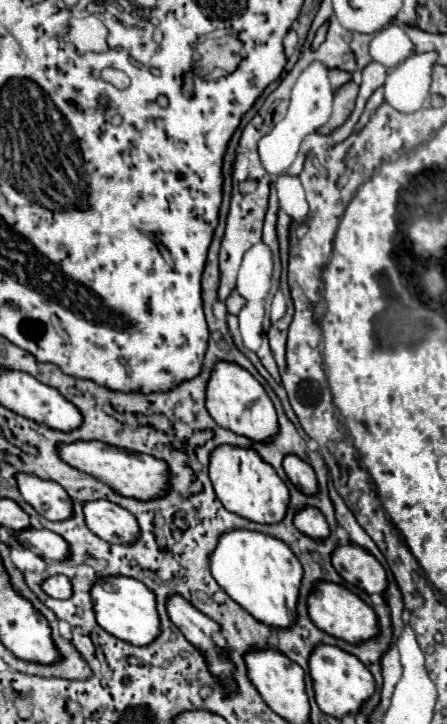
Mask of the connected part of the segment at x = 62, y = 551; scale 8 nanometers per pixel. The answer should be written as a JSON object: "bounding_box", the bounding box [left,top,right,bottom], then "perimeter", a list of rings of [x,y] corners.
{"bounding_box":[16,528,68,560],"perimeter":[[[24,528],[16,532],[16,540],[44,560],[64,560],[68,554],[68,544],[62,540],[62,536],[46,528]]]}

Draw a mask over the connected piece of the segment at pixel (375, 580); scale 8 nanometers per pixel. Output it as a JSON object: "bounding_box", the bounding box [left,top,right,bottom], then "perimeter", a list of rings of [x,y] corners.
{"bounding_box":[332,544,386,594],"perimeter":[[[340,544],[332,552],[332,566],[350,584],[368,594],[382,594],[386,590],[386,572],[382,564],[358,544]]]}

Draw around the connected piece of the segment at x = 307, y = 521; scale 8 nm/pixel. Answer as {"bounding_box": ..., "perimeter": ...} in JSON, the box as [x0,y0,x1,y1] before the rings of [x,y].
{"bounding_box":[294,506,330,536],"perimeter":[[[302,506],[294,512],[294,526],[300,532],[306,532],[308,536],[328,536],[330,532],[322,512],[312,506]]]}

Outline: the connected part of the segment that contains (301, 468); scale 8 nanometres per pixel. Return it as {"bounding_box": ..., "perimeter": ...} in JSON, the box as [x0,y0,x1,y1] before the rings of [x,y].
{"bounding_box":[282,454,318,494],"perimeter":[[[286,454],[282,466],[284,466],[286,476],[290,478],[290,482],[292,482],[298,490],[302,490],[302,492],[306,492],[306,494],[314,494],[314,492],[318,490],[318,488],[316,488],[316,474],[314,474],[314,470],[312,470],[312,466],[308,466],[302,458],[298,458],[298,456],[294,456],[294,454]]]}

